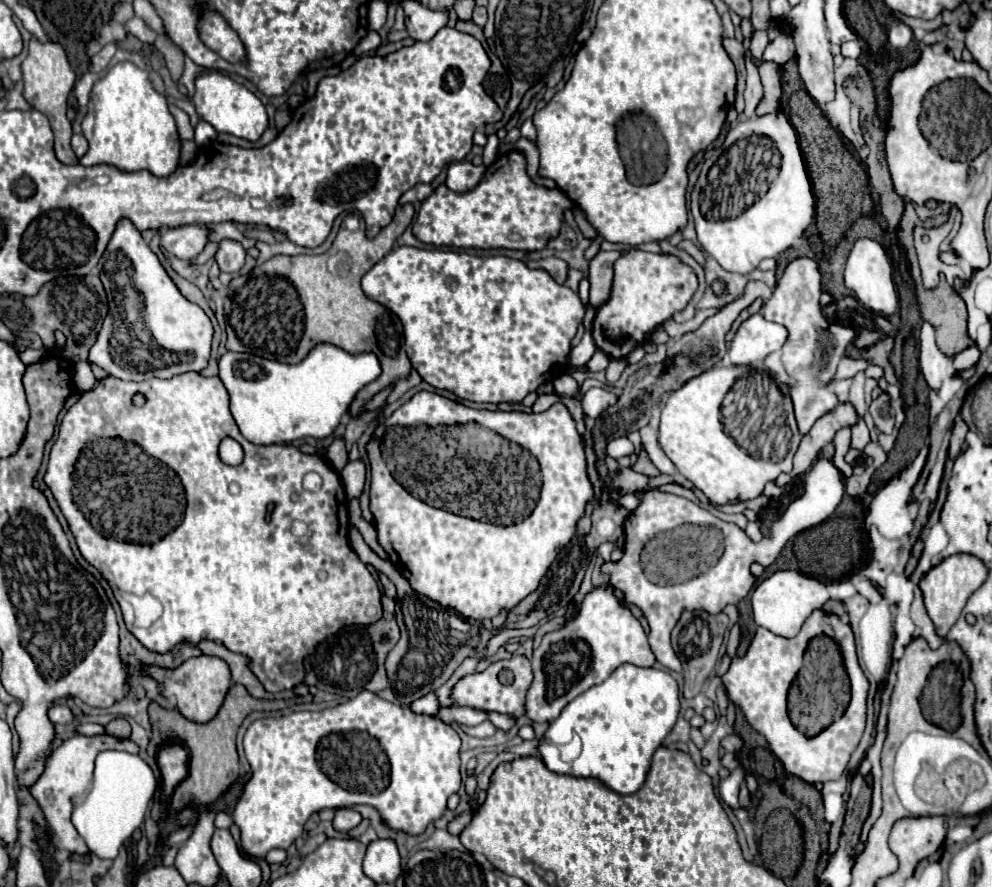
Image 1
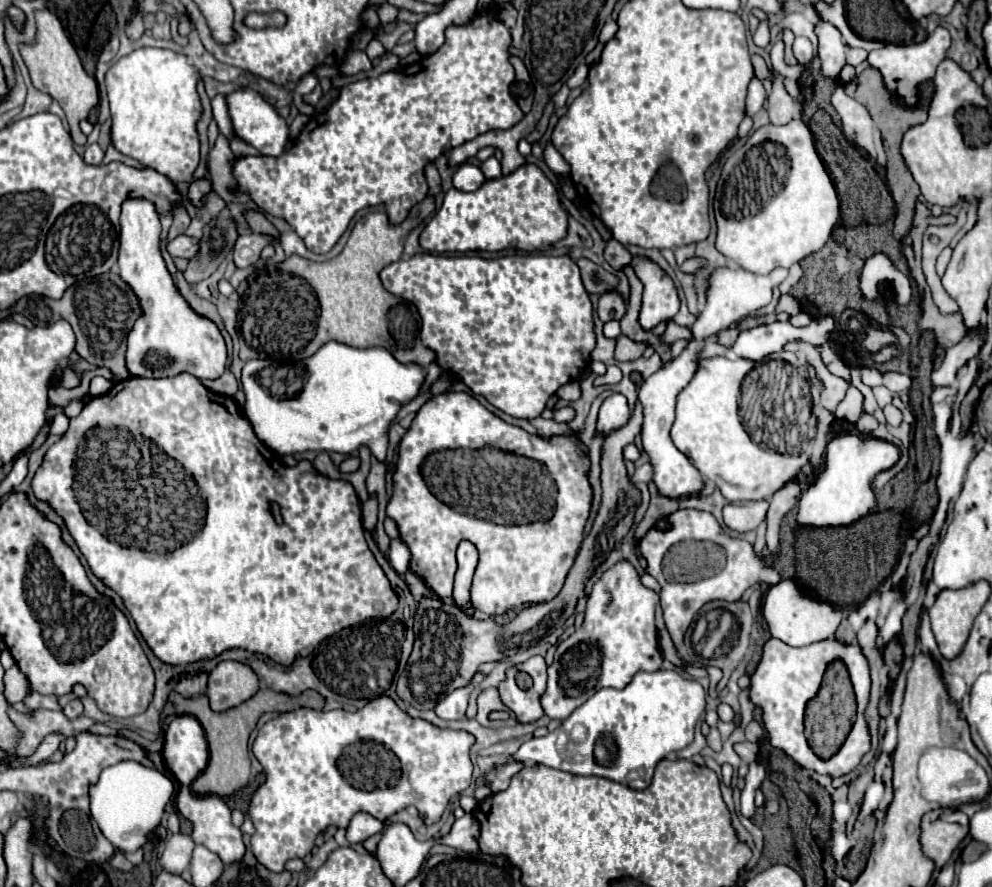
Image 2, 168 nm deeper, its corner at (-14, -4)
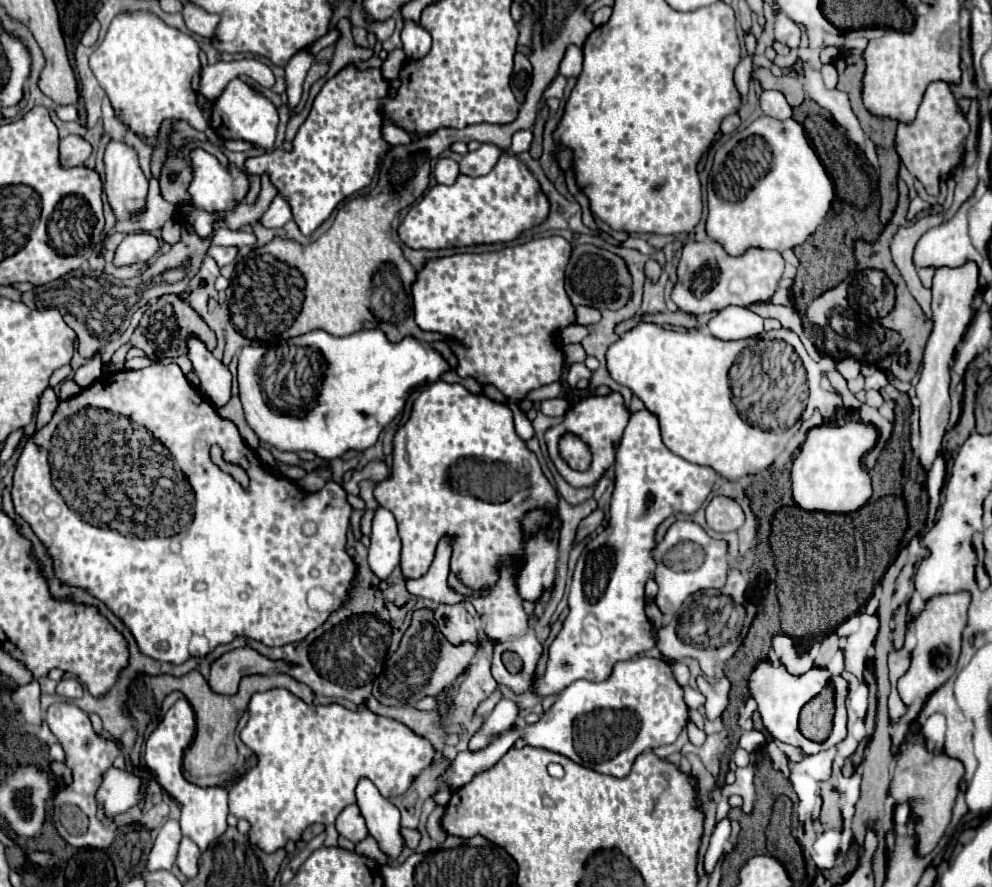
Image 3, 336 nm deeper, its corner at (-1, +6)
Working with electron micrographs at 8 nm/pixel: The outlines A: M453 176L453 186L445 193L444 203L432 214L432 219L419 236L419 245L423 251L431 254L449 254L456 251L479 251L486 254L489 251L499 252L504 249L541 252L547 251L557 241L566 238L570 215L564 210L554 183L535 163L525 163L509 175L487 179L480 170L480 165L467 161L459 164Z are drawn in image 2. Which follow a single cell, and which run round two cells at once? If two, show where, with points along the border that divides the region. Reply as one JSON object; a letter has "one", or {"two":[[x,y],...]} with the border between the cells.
{"A":{"two":[[487,179],[479,187],[471,191],[460,190],[453,185]]}}

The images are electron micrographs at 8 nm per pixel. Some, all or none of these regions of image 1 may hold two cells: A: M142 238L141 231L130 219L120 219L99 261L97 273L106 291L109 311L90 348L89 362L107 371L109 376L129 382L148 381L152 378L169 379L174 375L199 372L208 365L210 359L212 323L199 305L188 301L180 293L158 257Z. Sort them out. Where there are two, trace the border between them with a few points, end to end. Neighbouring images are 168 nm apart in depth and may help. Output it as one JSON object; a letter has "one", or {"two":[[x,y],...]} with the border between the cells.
{"A":"one"}

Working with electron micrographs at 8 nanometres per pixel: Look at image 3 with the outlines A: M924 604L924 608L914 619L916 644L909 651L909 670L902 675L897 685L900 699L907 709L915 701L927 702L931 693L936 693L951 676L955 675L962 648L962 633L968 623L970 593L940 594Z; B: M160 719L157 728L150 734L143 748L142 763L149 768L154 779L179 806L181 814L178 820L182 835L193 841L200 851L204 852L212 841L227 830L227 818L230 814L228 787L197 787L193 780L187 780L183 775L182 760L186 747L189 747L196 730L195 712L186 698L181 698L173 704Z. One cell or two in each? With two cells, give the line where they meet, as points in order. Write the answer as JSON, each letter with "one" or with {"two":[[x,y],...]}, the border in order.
{"A":"one","B":"one"}

